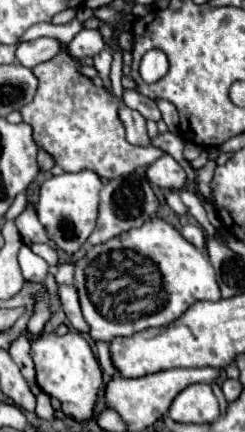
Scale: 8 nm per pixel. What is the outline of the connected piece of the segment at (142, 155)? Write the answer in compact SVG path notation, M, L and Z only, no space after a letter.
M62 48L58 56L32 68L40 80L38 92L20 112L24 122L34 128L36 146L50 152L64 172L92 170L102 180L126 176L165 155L154 146L132 146L126 140L124 124L118 118L120 100L104 88L94 86L90 78L82 76L78 64L80 60L68 56L66 48Z

